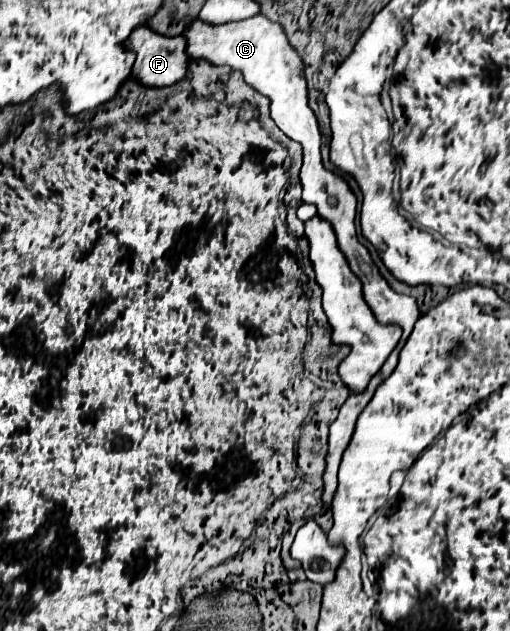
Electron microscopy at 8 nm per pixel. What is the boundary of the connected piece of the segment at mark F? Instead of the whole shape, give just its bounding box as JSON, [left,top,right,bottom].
[123,26,189,88]

